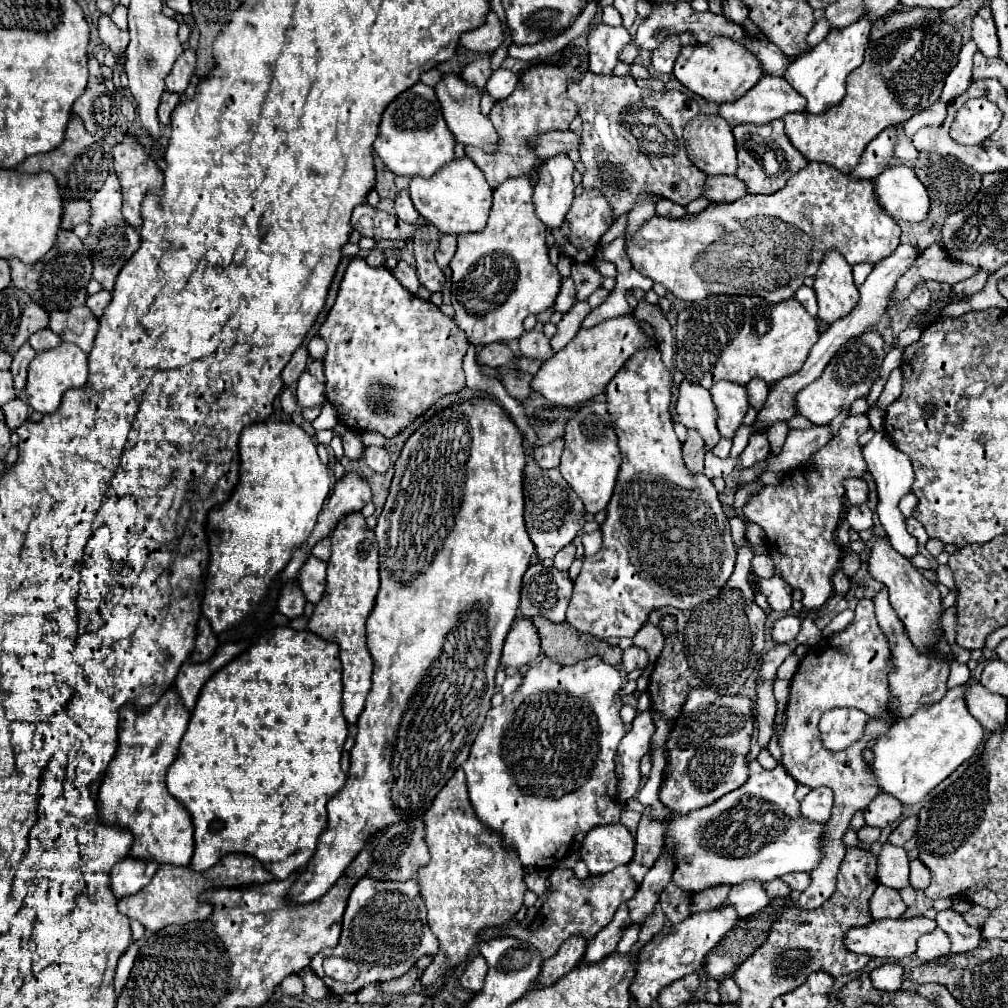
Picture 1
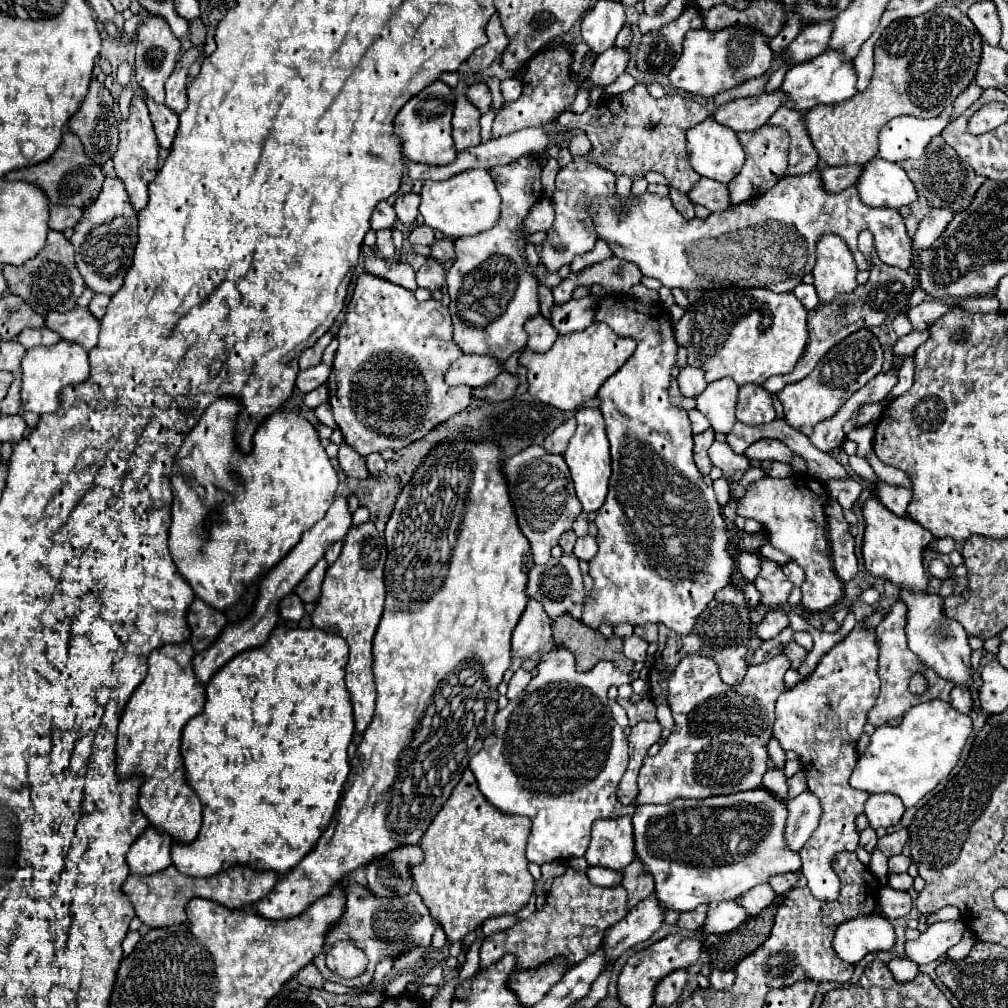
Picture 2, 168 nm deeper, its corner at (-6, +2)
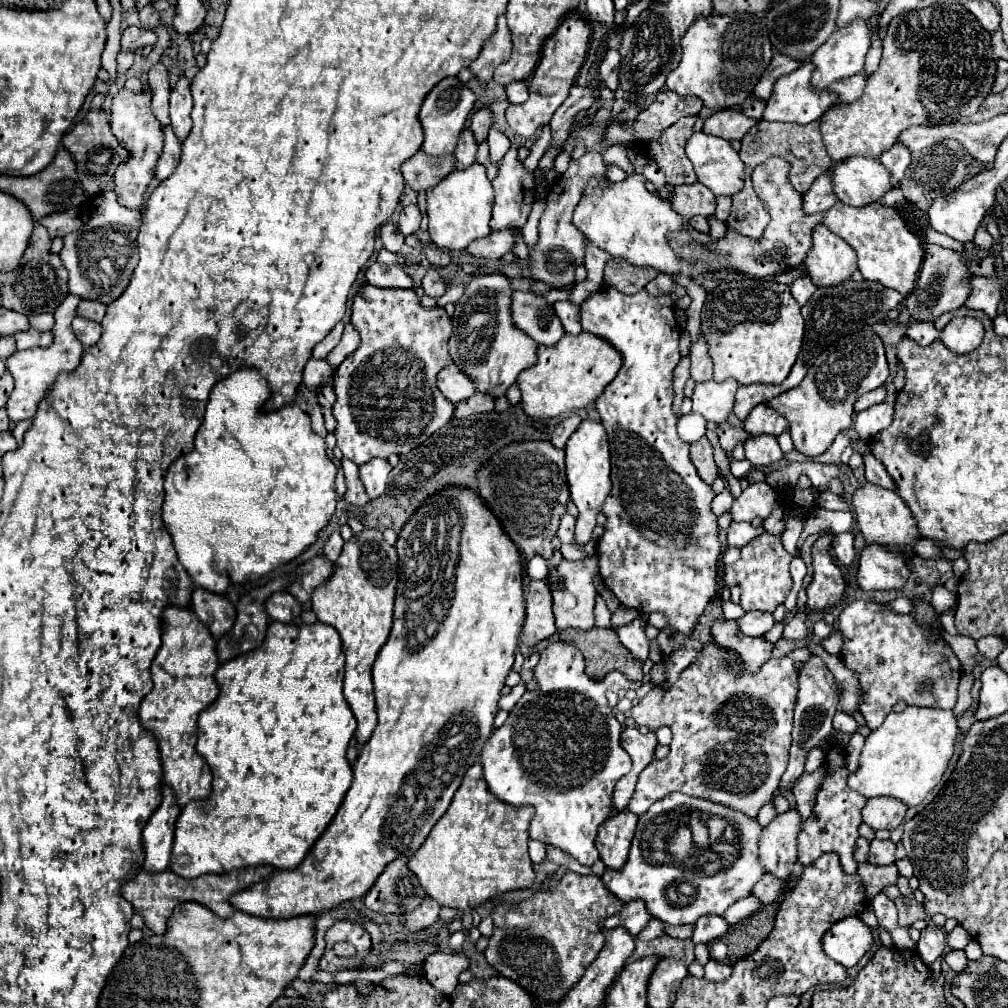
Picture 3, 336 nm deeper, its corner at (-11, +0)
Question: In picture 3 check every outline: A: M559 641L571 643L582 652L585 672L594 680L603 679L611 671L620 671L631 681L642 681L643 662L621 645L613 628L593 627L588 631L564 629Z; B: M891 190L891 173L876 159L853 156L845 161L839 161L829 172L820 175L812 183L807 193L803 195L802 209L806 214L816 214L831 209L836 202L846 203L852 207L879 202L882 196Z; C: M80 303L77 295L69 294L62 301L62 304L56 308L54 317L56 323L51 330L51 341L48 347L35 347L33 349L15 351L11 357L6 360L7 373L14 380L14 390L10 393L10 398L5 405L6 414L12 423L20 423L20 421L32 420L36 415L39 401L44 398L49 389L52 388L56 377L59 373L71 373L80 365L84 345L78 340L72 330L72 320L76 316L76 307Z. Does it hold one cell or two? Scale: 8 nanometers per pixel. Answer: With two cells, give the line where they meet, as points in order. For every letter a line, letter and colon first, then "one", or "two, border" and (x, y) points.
A: one
B: two, border (829, 171), (831, 188), (838, 201)
C: one

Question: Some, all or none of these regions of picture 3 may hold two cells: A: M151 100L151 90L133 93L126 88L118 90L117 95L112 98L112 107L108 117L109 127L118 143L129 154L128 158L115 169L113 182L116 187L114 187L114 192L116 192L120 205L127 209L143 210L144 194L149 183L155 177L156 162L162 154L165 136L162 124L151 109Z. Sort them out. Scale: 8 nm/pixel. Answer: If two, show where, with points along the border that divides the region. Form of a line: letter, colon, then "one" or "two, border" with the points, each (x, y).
A: one

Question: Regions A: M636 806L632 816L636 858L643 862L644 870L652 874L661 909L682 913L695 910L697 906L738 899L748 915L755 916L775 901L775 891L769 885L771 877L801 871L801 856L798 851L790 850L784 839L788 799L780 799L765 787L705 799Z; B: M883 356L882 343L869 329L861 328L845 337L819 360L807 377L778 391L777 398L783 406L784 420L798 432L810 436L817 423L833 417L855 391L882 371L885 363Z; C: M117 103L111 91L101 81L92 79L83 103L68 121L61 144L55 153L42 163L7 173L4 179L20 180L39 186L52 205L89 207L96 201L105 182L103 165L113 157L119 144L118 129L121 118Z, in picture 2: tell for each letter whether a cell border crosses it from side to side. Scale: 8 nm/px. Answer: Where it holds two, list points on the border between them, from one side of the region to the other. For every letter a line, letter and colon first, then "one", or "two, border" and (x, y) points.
A: two, border (768, 883), (764, 882), (755, 885), (737, 898)
B: one
C: two, border (67, 129), (72, 130), (78, 136), (83, 150), (91, 160), (102, 166)

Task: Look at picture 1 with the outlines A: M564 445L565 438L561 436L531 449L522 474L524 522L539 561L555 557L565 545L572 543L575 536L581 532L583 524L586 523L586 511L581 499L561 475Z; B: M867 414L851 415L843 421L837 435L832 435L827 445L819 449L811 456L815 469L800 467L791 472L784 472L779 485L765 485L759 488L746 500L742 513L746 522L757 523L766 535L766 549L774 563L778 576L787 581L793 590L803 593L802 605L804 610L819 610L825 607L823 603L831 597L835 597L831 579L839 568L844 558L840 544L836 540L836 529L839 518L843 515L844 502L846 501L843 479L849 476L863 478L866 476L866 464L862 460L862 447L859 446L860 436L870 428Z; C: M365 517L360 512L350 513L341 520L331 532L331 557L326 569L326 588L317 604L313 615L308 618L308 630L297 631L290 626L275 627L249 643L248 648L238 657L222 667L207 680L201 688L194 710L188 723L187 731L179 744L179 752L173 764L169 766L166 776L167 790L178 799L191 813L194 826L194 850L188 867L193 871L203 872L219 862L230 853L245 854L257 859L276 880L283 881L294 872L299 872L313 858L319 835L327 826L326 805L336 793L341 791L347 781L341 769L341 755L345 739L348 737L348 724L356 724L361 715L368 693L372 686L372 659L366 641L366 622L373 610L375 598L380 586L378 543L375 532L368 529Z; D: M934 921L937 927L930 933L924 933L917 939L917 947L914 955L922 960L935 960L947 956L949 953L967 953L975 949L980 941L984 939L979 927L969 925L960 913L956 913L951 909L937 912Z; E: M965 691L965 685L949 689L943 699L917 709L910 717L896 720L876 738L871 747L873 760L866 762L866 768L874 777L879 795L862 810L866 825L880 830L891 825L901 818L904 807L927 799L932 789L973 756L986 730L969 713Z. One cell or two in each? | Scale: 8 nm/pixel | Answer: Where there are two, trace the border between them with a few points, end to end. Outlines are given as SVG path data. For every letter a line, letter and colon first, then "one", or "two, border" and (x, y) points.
A: two, border (529, 456), (543, 468), (560, 466)
B: one
C: two, border (308, 630), (333, 640), (338, 645), (342, 682), (341, 712), (348, 723)
D: two, border (937, 927), (950, 939), (950, 952)
E: two, border (879, 791), (894, 796), (905, 806)

